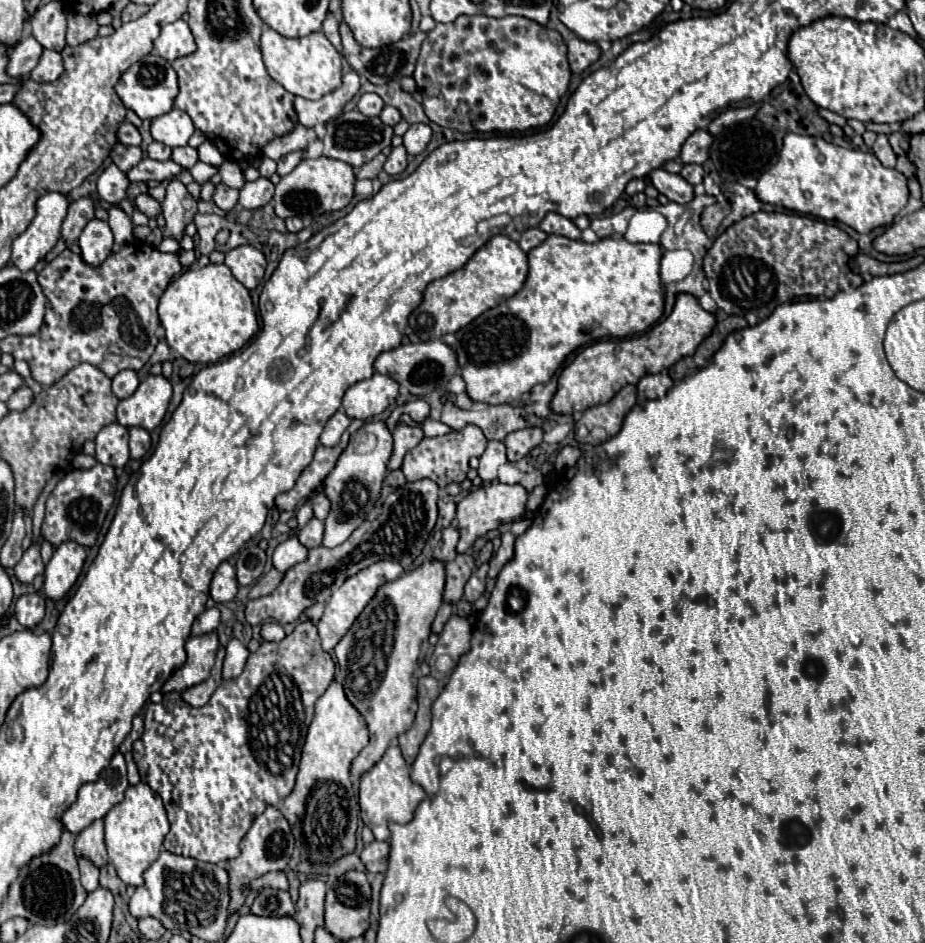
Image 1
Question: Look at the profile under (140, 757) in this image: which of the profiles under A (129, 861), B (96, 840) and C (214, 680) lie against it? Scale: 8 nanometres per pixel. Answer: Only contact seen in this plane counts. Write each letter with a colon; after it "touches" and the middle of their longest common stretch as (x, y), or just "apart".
A: touches (164, 809)
B: apart
C: touches (201, 705)

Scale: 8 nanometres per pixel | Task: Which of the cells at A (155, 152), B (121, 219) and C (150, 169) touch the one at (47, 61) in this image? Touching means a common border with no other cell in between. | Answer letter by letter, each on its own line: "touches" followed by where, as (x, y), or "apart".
A: apart
B: apart
C: apart

